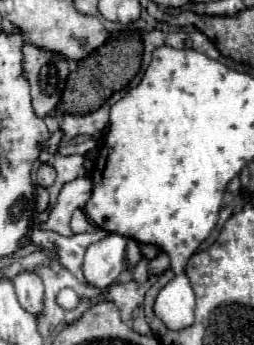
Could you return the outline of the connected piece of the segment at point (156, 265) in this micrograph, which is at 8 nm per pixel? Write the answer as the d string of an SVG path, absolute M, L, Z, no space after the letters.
M159 252L155 258L149 260L149 276L159 276L169 268L169 256L165 252Z

